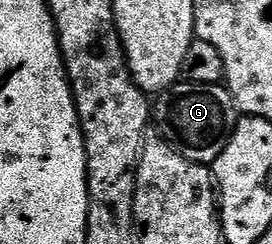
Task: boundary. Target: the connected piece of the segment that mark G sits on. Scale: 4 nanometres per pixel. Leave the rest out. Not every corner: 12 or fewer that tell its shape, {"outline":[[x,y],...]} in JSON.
{"outline":[[180,81],[153,103],[158,138],[214,165],[237,112],[226,86]]}

